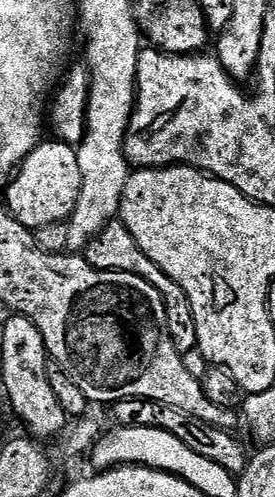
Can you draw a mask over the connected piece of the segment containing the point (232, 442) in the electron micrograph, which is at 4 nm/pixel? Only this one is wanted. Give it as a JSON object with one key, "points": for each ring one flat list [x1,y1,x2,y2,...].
{"points":[[134,397,114,402,115,417,120,426,136,425,137,427,157,427,177,435,185,447,193,447,197,455,205,455,205,459,213,459,213,463,221,463,225,471,241,475,247,470,249,452,235,438,236,434,229,429,222,429,213,423,205,423,205,419,197,419,197,415,189,415,189,411,181,411,172,405,162,405,156,401,147,401,144,397]]}

